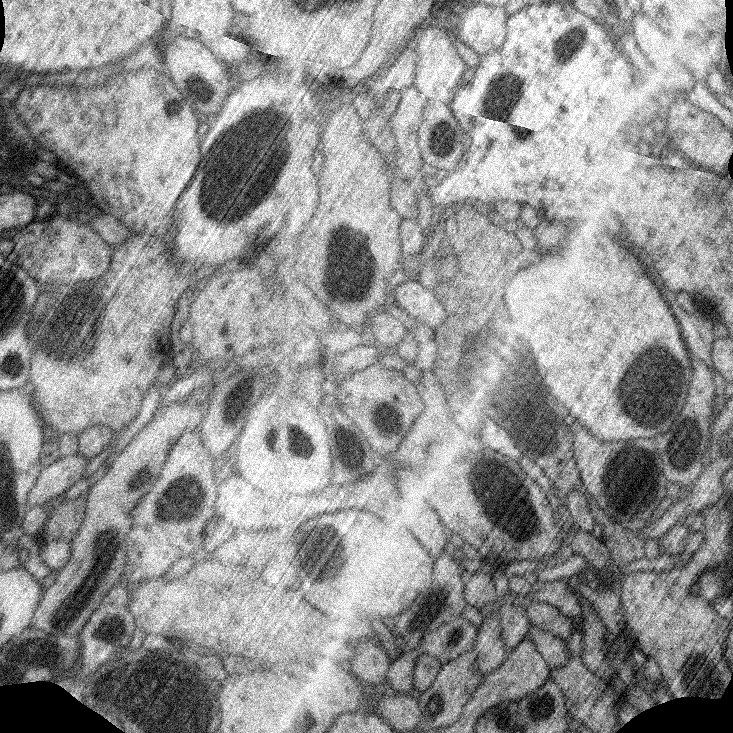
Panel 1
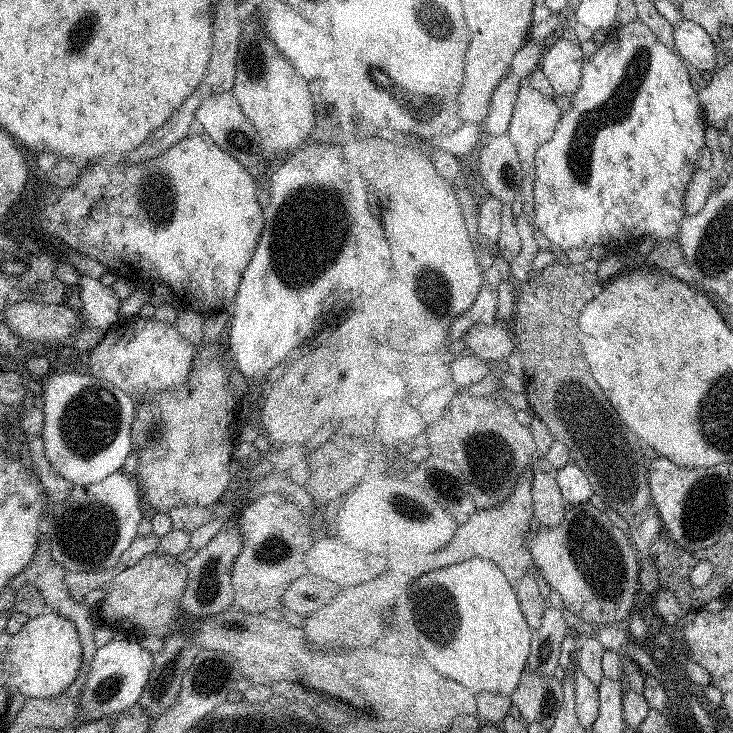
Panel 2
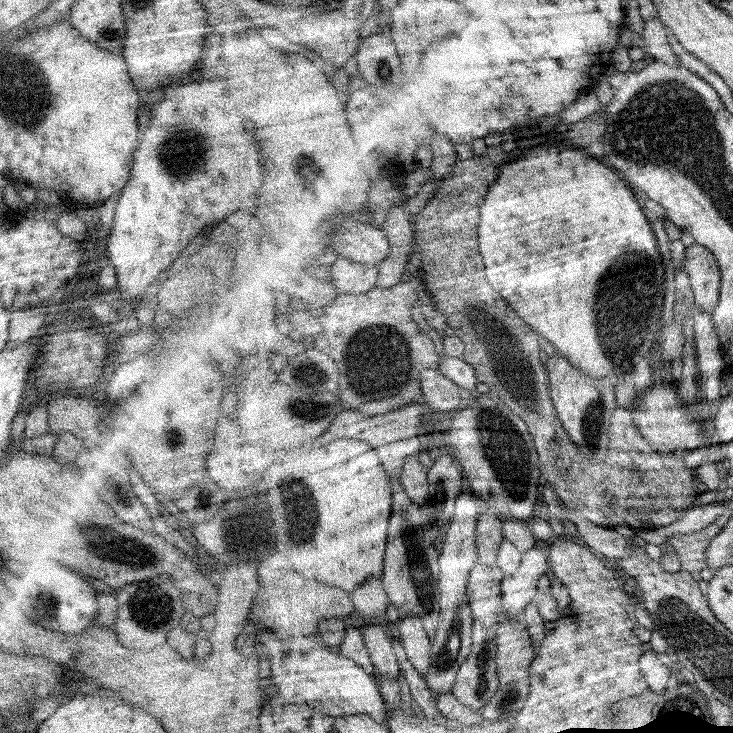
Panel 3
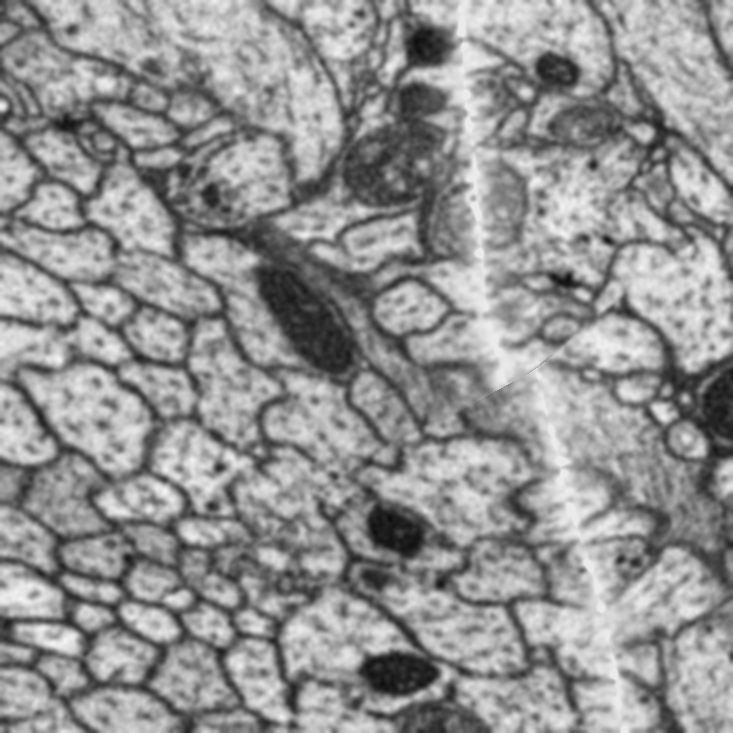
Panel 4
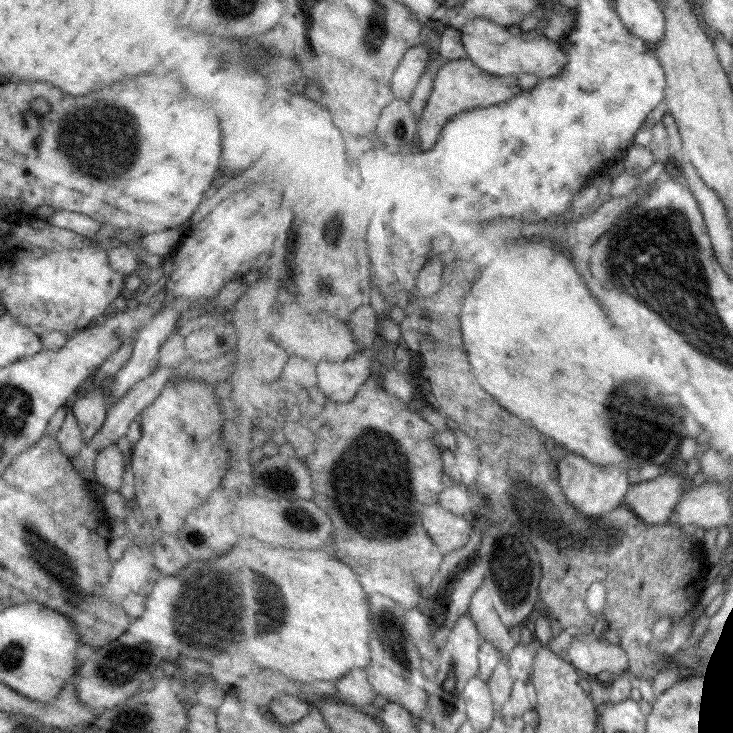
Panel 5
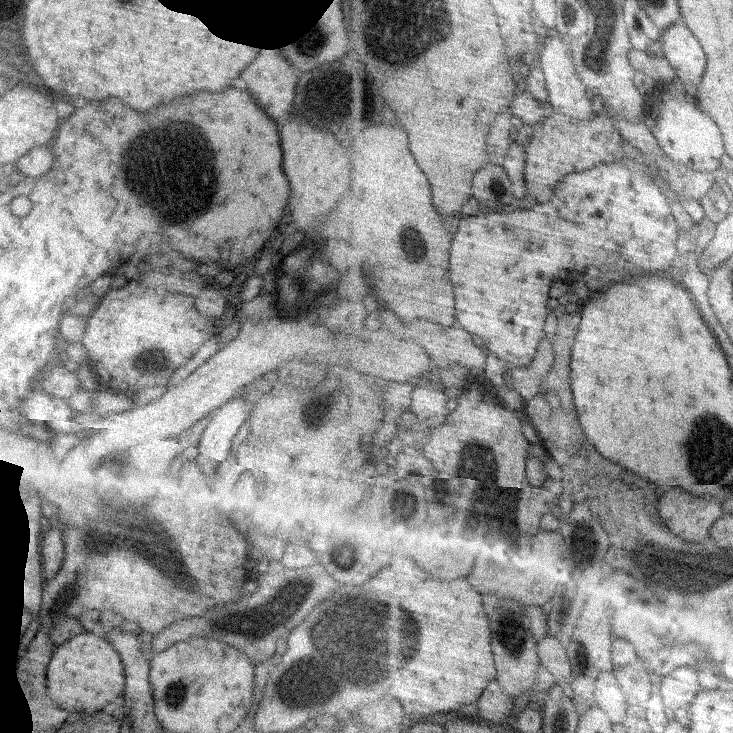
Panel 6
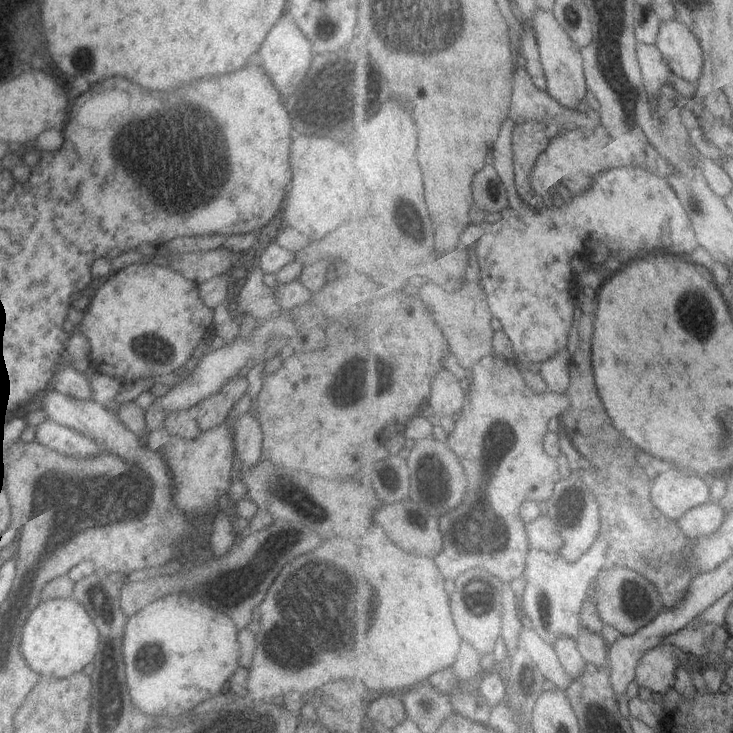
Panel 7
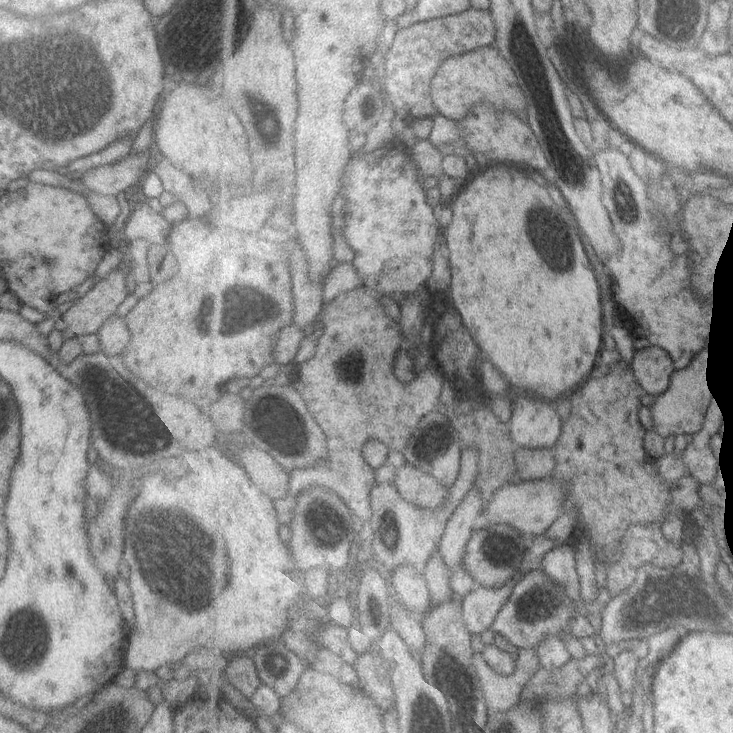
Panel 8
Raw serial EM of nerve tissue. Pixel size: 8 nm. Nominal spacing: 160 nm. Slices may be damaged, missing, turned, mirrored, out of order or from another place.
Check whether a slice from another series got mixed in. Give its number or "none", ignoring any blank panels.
4

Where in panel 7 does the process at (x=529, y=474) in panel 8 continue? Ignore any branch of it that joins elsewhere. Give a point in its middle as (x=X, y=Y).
(x=709, y=518)

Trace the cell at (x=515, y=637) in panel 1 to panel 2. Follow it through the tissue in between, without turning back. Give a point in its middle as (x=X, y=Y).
(x=591, y=657)

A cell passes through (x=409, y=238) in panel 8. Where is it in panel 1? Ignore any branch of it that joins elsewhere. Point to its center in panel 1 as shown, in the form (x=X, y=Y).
(x=542, y=122)

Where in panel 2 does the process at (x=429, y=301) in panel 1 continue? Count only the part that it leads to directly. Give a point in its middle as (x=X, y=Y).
(x=490, y=342)

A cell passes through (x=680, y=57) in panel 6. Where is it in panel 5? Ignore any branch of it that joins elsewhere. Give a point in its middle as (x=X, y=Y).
(x=638, y=8)

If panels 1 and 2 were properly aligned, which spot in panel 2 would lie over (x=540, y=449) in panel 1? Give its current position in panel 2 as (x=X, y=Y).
(x=619, y=489)

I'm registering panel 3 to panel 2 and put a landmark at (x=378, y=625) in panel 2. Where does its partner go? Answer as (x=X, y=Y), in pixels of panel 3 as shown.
(x=259, y=532)

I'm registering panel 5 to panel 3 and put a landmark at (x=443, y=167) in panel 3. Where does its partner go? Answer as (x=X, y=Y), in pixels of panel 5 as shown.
(x=433, y=253)

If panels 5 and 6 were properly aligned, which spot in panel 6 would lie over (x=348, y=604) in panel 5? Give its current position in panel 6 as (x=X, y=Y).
(x=481, y=628)

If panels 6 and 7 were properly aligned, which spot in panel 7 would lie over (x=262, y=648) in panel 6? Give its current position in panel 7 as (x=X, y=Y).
(x=229, y=614)

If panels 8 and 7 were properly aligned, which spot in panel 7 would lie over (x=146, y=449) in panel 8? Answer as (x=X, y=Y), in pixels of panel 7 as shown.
(x=291, y=507)

